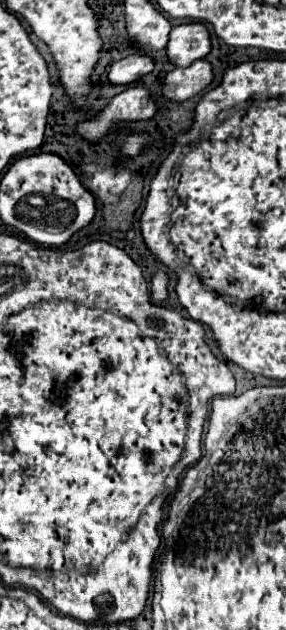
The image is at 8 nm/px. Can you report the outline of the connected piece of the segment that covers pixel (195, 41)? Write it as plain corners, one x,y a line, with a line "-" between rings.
201,22
179,24
169,34
167,56
175,66
189,66
211,52
209,30

